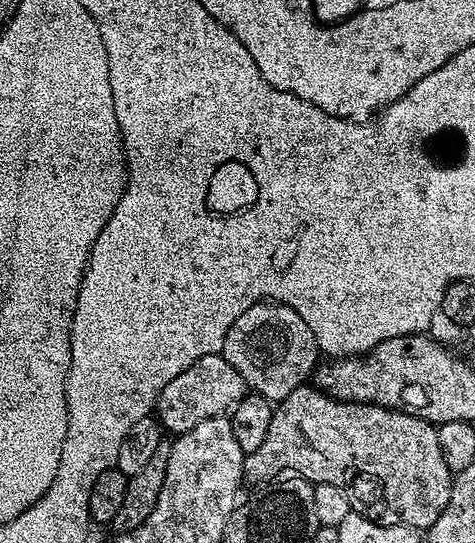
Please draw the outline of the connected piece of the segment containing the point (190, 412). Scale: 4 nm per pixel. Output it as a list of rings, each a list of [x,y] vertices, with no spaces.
[[[222,353],[205,355],[197,359],[197,363],[193,363],[193,367],[181,371],[181,375],[177,375],[177,379],[173,379],[173,383],[165,383],[165,387],[159,393],[157,402],[157,420],[168,434],[178,435],[197,427],[197,423],[205,423],[205,419],[213,419],[214,417],[230,414],[235,404],[242,397],[246,397],[248,392],[245,379],[241,379],[239,372],[223,358]]]

